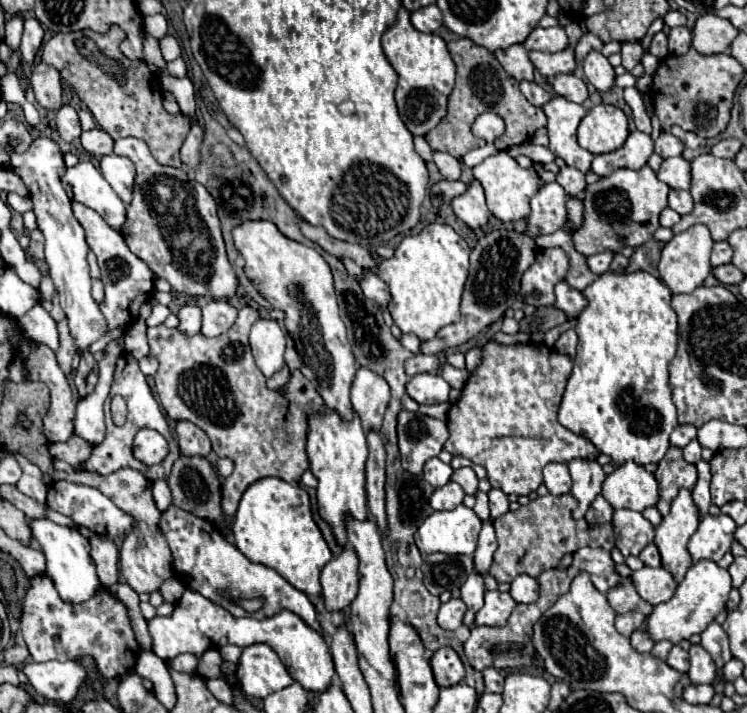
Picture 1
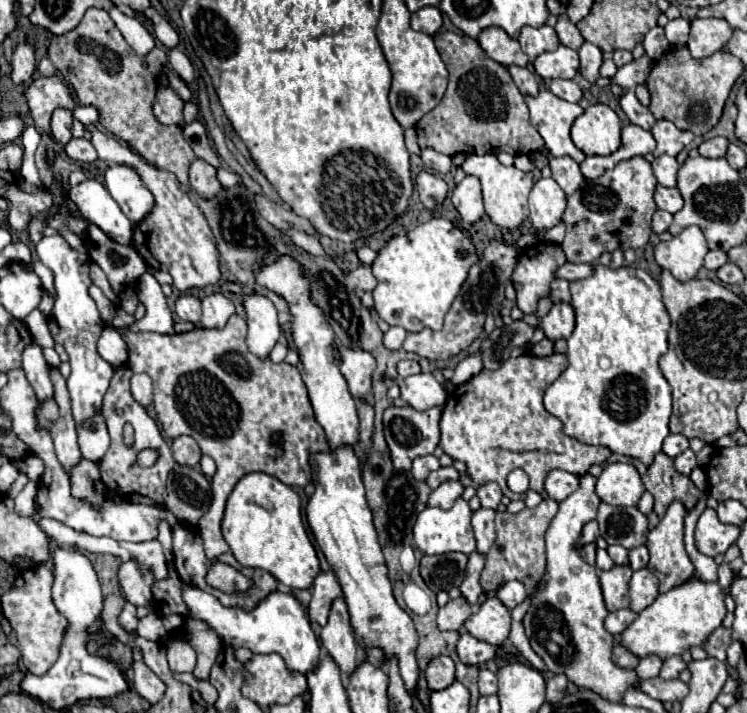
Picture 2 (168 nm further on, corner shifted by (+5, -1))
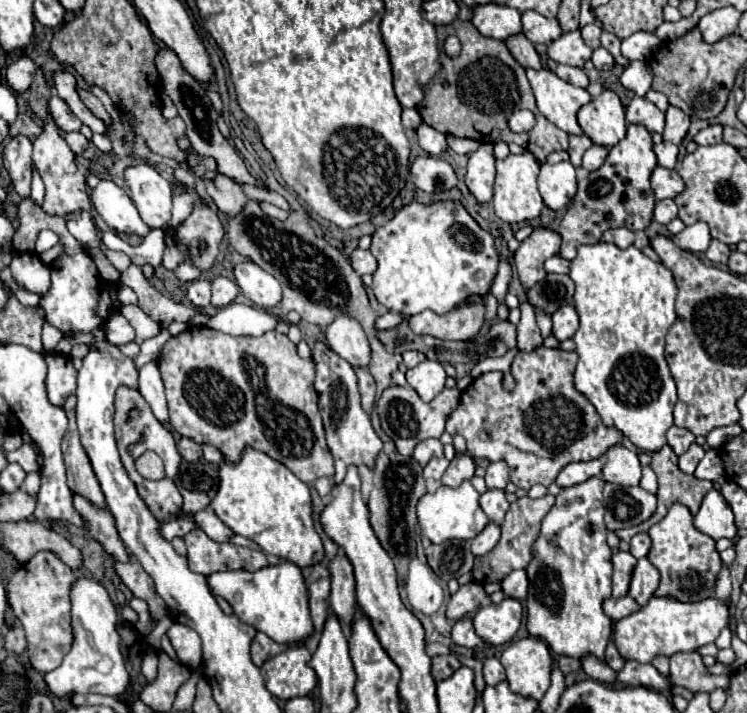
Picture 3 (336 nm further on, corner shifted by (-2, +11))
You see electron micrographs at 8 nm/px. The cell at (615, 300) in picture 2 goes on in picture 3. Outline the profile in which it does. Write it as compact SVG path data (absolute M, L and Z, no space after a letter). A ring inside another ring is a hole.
M599 242L593 246L577 248L577 256L571 262L569 276L575 282L573 304L581 322L579 330L573 336L577 346L575 352L579 354L579 362L573 374L575 390L587 396L605 426L623 432L637 448L645 452L657 452L667 442L665 432L673 424L673 406L677 402L675 380L663 354L665 334L677 318L677 288L673 274L661 262L653 262L635 246L621 250L615 244Z

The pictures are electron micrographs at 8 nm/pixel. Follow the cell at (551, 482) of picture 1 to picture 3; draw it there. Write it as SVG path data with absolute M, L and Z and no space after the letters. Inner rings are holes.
M597 458L597 460L589 460L589 462L571 462L567 464L559 476L557 476L557 484L561 488L567 488L567 486L575 486L575 484L581 484L585 482L587 478L591 476L601 476L601 468L603 468L605 460Z

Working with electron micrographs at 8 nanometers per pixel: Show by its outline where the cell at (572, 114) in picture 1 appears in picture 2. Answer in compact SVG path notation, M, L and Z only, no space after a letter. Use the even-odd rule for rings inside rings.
M540 90L536 96L526 96L524 100L530 108L532 126L546 142L546 152L550 156L572 156L576 162L582 162L586 156L570 138L570 126L584 112L582 106L570 104L550 90Z

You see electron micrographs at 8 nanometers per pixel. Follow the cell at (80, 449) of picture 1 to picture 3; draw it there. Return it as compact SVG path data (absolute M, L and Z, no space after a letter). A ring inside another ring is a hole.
M77 494L73 498L75 508L79 508L79 514L83 516L83 520L87 520L87 530L89 534L99 540L103 544L103 548L119 562L127 562L127 550L123 546L123 542L119 540L117 528L115 528L115 518L111 514L109 508L101 508L97 504L93 504L91 500L87 500L85 496Z

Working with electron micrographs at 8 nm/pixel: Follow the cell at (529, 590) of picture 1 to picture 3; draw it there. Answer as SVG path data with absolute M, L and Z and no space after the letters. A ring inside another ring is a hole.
M515 570L515 572L511 572L509 576L503 578L501 586L503 586L505 596L511 596L511 598L517 598L517 600L523 600L523 598L527 596L527 586L529 586L525 570Z

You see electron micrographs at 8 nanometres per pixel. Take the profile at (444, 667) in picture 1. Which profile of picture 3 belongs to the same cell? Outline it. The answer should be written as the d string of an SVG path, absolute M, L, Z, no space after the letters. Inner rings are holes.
M447 654L447 656L435 656L433 658L433 668L431 668L431 674L433 678L439 682L439 680L445 680L449 678L457 668L459 668L459 660L455 654Z

